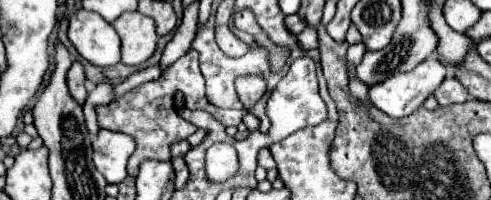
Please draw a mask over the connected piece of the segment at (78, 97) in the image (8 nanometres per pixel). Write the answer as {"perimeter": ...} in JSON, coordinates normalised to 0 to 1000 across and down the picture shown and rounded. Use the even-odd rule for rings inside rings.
{"perimeter":[[[149,305],[141,365],[136,365],[136,425],[141,425],[141,455],[149,475],[153,505],[161,515],[173,515],[177,495],[177,455],[173,455],[173,365],[169,365],[169,335],[161,305]]]}

